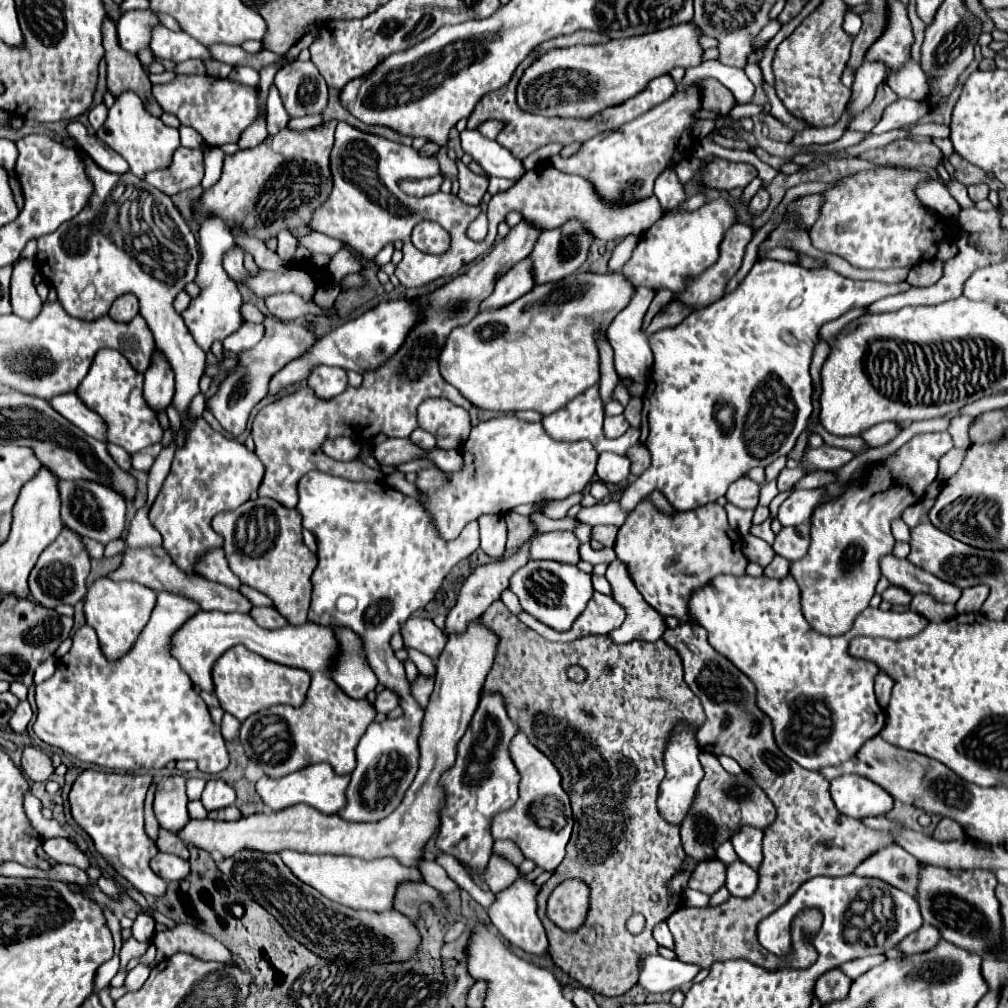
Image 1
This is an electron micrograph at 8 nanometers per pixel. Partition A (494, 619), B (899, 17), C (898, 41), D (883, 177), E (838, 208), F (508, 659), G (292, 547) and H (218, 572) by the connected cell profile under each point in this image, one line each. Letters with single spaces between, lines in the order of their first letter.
A F
B C
D E
G
H

